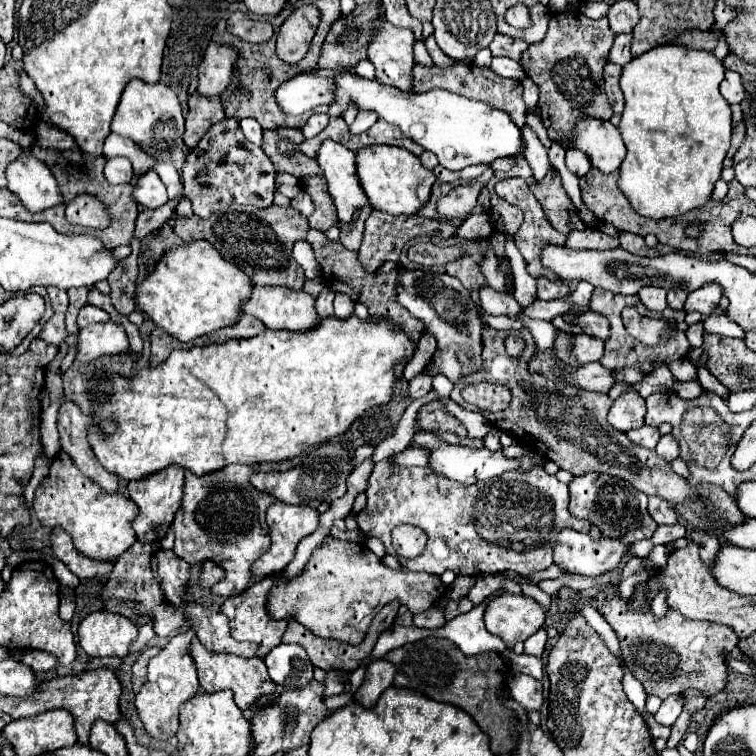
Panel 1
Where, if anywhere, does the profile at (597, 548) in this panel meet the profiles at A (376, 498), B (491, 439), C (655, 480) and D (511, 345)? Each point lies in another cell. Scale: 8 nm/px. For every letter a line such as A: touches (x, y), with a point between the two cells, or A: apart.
A: touches (554, 544)
B: apart
C: apart
D: apart

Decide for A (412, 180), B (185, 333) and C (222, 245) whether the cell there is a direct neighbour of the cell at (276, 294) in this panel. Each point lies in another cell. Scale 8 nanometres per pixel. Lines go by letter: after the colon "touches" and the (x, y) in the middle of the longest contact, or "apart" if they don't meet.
A: apart
B: touches (245, 299)
C: touches (279, 286)

